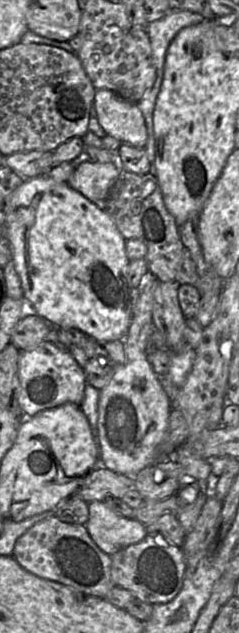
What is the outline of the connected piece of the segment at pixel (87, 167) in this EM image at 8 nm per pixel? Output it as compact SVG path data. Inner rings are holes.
M89 161L79 164L67 183L99 208L105 209L109 191L118 175L118 169L111 162Z

